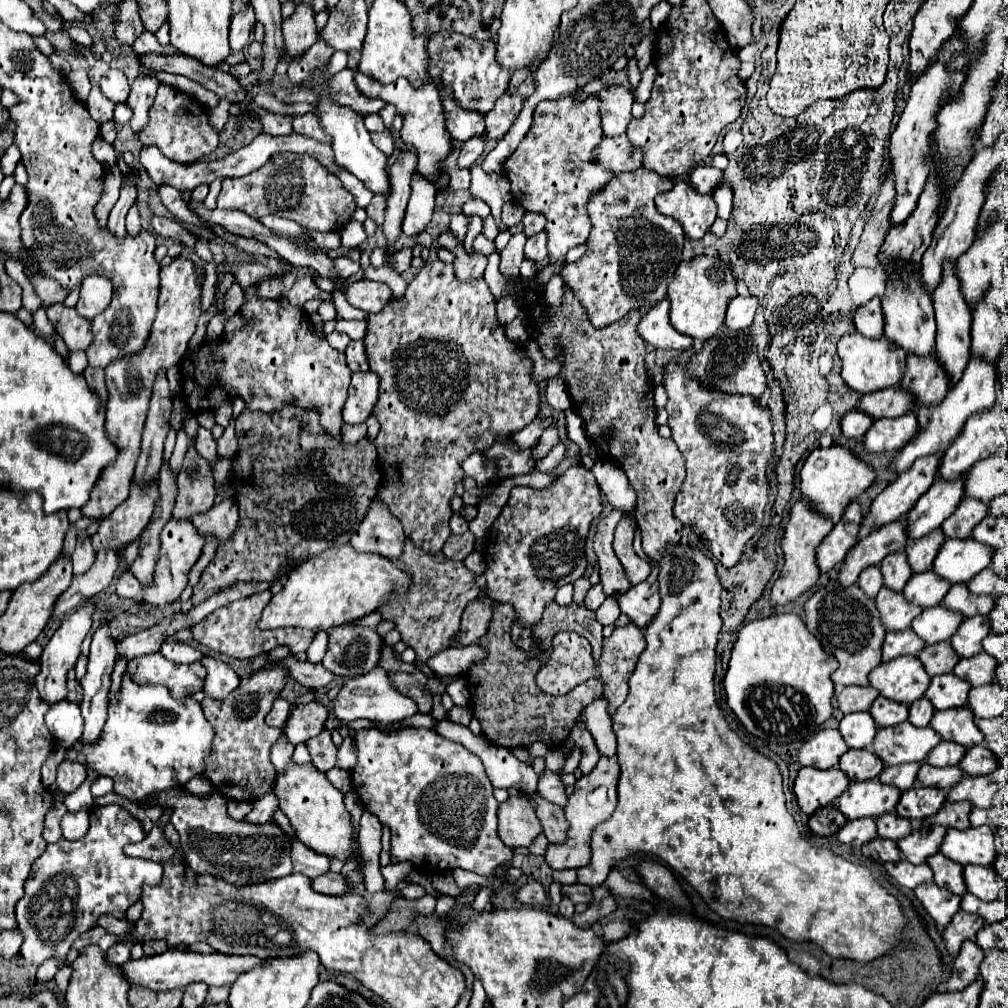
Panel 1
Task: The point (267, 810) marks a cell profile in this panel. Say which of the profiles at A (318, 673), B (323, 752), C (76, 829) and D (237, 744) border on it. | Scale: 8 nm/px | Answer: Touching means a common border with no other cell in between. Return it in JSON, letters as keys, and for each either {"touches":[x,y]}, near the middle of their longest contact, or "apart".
{"A":"apart","B":"apart","C":"apart","D":{"touches":[262,795]}}

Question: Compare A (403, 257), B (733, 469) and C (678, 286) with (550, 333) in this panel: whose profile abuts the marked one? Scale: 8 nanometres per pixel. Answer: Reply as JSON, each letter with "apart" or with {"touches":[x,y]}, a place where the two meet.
{"A":"apart","B":{"touches":[682,483]},"C":"apart"}

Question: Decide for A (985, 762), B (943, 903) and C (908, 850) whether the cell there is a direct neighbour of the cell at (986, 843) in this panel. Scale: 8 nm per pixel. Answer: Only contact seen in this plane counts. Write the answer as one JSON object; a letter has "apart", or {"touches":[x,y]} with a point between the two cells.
{"A":"apart","B":"apart","C":{"touches":[943,839]}}

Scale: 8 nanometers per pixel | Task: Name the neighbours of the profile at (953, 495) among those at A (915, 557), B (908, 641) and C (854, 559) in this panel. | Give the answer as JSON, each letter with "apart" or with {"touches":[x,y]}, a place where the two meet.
{"A":{"touches":[925,536]},"B":"apart","C":{"touches":[905,530]}}

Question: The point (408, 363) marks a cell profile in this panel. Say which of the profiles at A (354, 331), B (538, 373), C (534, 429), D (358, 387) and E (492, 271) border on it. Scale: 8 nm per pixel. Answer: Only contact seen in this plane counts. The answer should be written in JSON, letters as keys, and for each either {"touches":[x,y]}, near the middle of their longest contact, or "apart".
{"A":{"touches":[365,330]},"B":{"touches":[531,364]},"C":{"touches":[523,428]},"D":{"touches":[378,388]},"E":{"touches":[489,288]}}

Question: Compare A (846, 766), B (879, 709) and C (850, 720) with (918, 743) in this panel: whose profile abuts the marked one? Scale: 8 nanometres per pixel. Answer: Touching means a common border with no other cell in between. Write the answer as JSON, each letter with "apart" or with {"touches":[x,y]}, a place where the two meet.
{"A":{"touches":[878,757]},"B":{"touches":[892,725]},"C":{"touches":[874,737]}}

